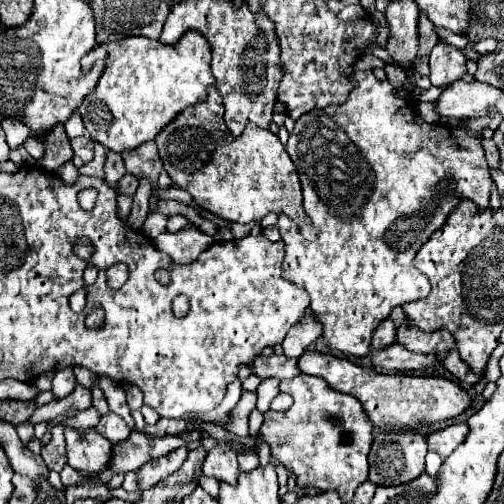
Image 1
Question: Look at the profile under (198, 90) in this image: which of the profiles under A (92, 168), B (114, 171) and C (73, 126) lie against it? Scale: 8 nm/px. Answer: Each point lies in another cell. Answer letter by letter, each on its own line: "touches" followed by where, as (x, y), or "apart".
A: touches (101, 144)
B: touches (114, 151)
C: touches (82, 122)

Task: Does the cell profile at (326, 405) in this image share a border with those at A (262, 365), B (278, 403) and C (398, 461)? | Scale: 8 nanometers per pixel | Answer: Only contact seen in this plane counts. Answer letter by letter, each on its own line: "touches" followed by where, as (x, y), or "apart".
A: touches (289, 378)
B: touches (287, 408)
C: touches (368, 455)

